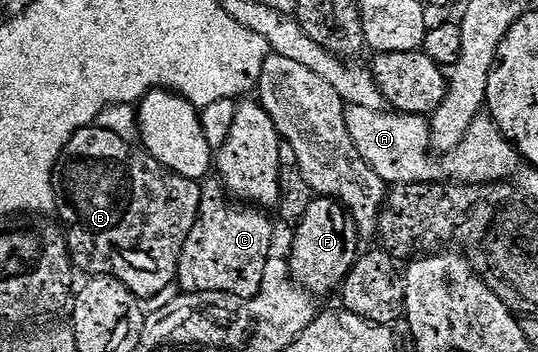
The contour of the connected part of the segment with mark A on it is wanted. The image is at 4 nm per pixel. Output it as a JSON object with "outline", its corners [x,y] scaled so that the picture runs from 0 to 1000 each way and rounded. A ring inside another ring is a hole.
{"outline":[[[649,298],[643,310],[647,369],[675,452],[706,494],[721,528],[749,523],[803,523],[849,517],[853,523],[909,523],[924,514],[926,466],[965,463],[961,420],[935,386],[909,327],[888,330],[877,347],[862,403],[848,426],[816,449],[799,415],[799,344],[790,330],[766,330],[738,313],[684,313],[684,301]]]}

